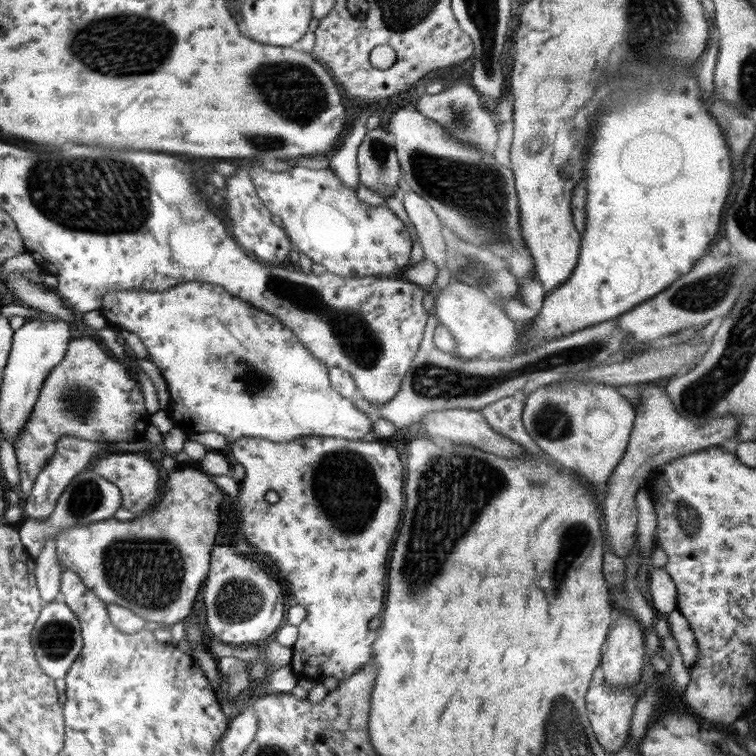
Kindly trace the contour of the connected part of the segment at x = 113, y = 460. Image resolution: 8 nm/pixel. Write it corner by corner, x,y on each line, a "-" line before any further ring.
133,453
110,454
100,458
94,466
94,471
98,476
102,476
115,484
121,492
123,498
121,506
134,513
136,516
144,514
150,506
156,504
160,496
160,470
158,464
150,458
136,456

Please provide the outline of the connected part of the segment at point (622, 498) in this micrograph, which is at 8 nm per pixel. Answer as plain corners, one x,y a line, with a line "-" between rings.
655,385
641,390
637,399
641,399
641,403
634,406
635,419
627,445
628,449
604,486
606,499
603,503
603,514
607,534
604,534
603,540
604,542
608,540
608,546
604,544
604,551
608,547
608,550
612,550
622,559
629,555
636,542
638,511
635,498
637,492
647,486
655,468
684,454
702,451
709,447
732,446
738,440
735,436
739,431
739,420
735,414
725,414
720,418
709,420
704,426
696,426
687,418
683,419
676,412
668,396

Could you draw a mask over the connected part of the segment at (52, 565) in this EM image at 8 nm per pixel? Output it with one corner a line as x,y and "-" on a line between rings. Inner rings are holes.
47,538
42,552
35,559
36,586
47,603
60,599
60,582
64,571
56,554
54,538

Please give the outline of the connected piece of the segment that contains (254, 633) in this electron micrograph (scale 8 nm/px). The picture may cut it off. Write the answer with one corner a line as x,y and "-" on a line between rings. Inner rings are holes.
215,546
211,552
209,573
203,582
204,604
207,610
205,631
214,640
226,644
244,644
267,640
284,620
284,592
252,559
238,555
232,548

